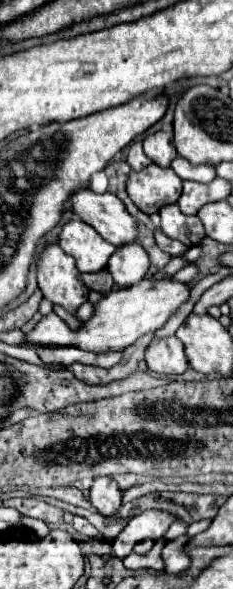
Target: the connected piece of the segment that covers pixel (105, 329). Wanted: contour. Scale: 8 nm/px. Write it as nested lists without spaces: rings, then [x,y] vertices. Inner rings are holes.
[[[171,275],[161,279],[145,277],[143,281],[131,287],[123,287],[107,293],[105,299],[101,299],[95,305],[95,315],[89,321],[85,321],[85,325],[77,333],[73,333],[65,325],[65,321],[61,321],[55,313],[49,313],[37,323],[37,327],[31,333],[27,333],[27,341],[41,345],[75,345],[79,349],[93,353],[121,351],[133,345],[139,337],[161,329],[171,319],[171,315],[175,315],[181,309],[181,305],[189,301],[189,297],[191,297],[191,287],[183,281],[173,279]]]

